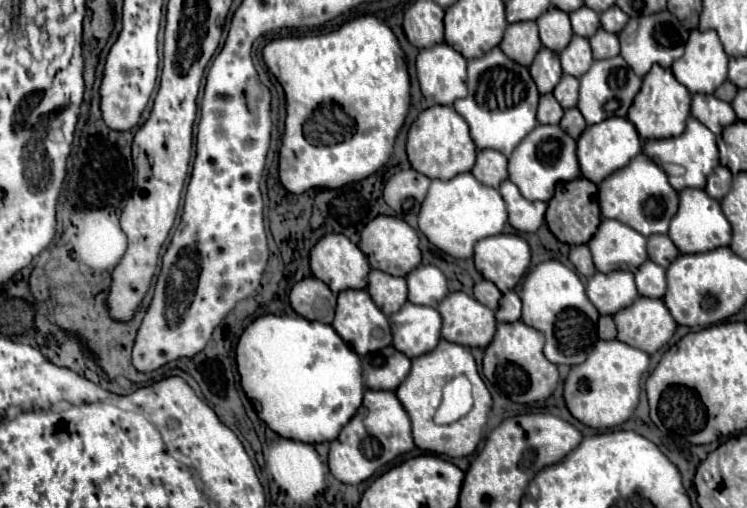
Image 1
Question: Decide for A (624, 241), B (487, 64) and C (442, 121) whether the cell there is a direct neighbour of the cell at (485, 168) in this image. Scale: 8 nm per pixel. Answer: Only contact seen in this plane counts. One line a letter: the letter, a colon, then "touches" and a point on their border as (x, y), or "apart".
A: apart
B: touches (494, 150)
C: touches (475, 160)

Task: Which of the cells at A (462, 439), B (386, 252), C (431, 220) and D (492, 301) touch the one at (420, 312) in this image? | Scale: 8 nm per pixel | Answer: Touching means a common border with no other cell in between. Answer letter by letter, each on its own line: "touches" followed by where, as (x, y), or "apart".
A: touches (426, 352)
B: apart
C: apart
D: apart

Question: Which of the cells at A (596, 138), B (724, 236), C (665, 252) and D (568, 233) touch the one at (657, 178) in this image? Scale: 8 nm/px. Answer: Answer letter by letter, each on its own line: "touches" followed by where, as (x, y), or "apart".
A: touches (620, 168)
B: touches (674, 213)
C: touches (657, 233)
D: touches (598, 202)

